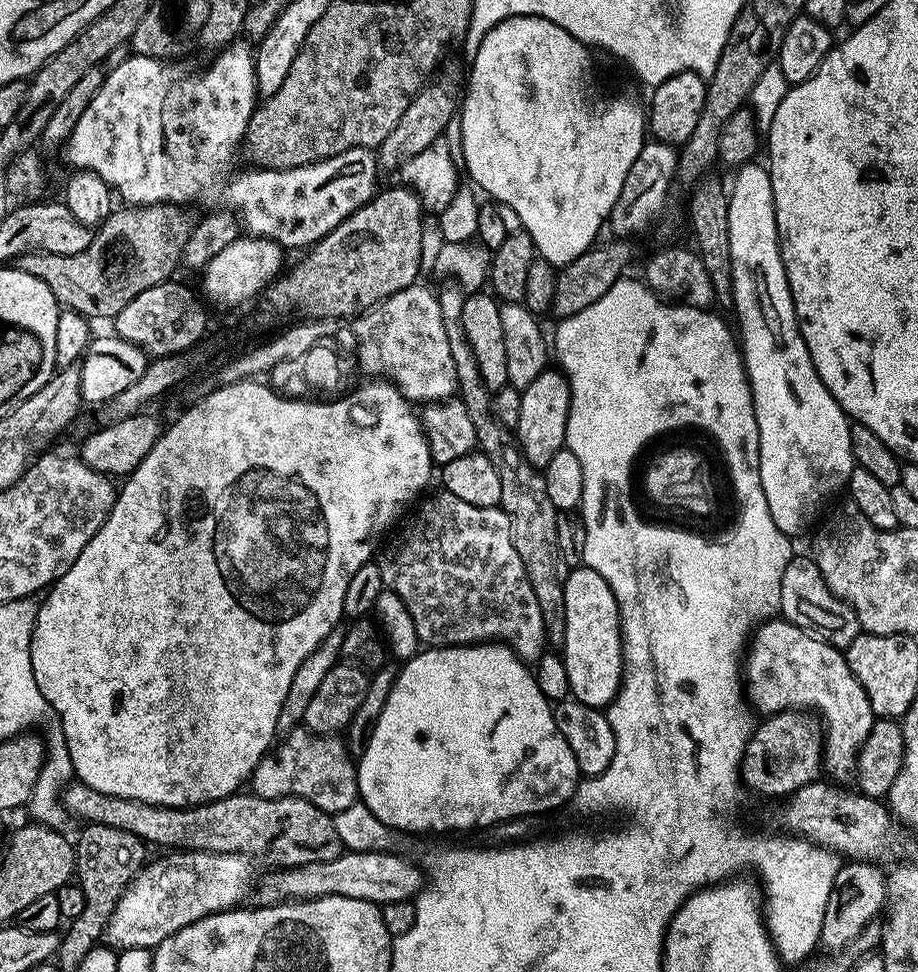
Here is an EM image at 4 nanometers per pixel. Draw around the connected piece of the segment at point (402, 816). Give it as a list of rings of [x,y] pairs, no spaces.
[[[485,642],[483,644],[453,644],[450,648],[442,648],[439,646],[428,646],[423,650],[417,651],[411,660],[403,661],[400,677],[396,680],[396,685],[392,688],[388,700],[383,701],[384,709],[378,718],[378,726],[374,726],[374,734],[370,738],[370,742],[366,746],[364,755],[359,757],[358,767],[356,769],[356,781],[360,787],[359,799],[374,814],[374,818],[378,818],[388,828],[400,832],[460,832],[463,828],[477,828],[483,830],[493,827],[497,824],[503,824],[505,820],[517,820],[519,816],[539,817],[539,812],[548,812],[551,808],[560,808],[564,803],[571,801],[576,794],[576,785],[580,783],[582,777],[578,770],[578,762],[574,762],[574,754],[570,754],[570,746],[566,746],[566,738],[562,738],[562,734],[556,725],[556,714],[553,705],[542,694],[542,690],[538,690],[538,682],[536,681],[533,669],[529,667],[525,661],[516,655],[516,651],[508,647],[503,642]]]

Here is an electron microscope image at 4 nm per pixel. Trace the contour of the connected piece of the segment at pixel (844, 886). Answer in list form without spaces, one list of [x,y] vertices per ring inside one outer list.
[[[844,862],[841,863],[838,874],[832,883],[830,890],[830,902],[826,902],[826,906],[819,913],[818,919],[822,922],[822,930],[820,931],[819,947],[825,948],[825,953],[840,954],[844,947],[855,945],[856,939],[862,934],[862,930],[867,924],[873,923],[877,919],[876,915],[885,911],[888,904],[888,881],[886,872],[883,867],[875,863],[861,862]]]

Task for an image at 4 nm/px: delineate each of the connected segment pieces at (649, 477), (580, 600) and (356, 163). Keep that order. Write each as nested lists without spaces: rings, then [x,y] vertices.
[[[699,425],[680,426],[674,431],[663,431],[653,440],[644,441],[641,460],[629,481],[628,503],[635,512],[635,520],[644,528],[664,528],[668,524],[688,522],[692,530],[701,534],[715,533],[712,532],[715,528],[727,529],[738,511],[726,465],[714,447],[710,432]]]
[[[589,566],[573,567],[568,573],[566,590],[566,634],[562,645],[562,655],[566,674],[570,677],[571,699],[591,708],[607,709],[620,692],[620,682],[624,679],[624,642],[620,630],[621,601],[612,593],[609,577],[603,571],[595,572]]]
[[[351,148],[337,156],[315,160],[304,168],[278,170],[248,166],[245,172],[236,172],[225,182],[224,204],[238,213],[239,223],[249,237],[272,240],[284,250],[304,250],[326,234],[330,234],[330,230],[334,230],[362,205],[370,203],[378,191],[376,172],[378,173],[377,153],[370,148]]]

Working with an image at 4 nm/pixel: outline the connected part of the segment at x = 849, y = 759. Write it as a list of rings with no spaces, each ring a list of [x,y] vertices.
[[[772,618],[755,629],[746,648],[742,676],[746,681],[747,699],[753,709],[764,704],[760,696],[768,696],[768,704],[777,700],[783,710],[811,710],[815,713],[822,721],[822,768],[827,779],[844,786],[848,784],[847,780],[855,777],[860,747],[866,742],[878,717],[870,706],[870,698],[862,682],[854,678],[854,670],[850,670],[848,657],[841,649],[839,652],[824,638],[807,628],[799,628],[791,620]]]

